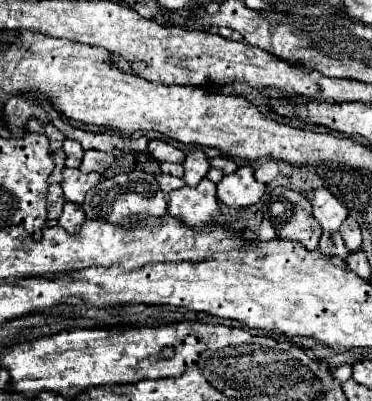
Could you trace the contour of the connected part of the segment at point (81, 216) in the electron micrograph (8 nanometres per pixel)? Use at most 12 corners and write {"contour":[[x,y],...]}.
{"contour":[[63,205],[57,223],[67,233],[79,233],[85,221],[81,205]]}

